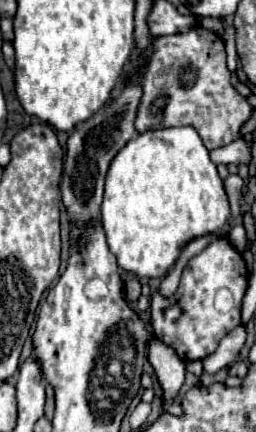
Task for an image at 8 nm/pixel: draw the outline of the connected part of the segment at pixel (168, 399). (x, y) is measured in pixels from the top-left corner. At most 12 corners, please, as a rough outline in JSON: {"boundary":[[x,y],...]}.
{"boundary":[[159,340],[149,362],[165,392],[165,410],[183,416],[173,398],[185,380],[185,362]]}

